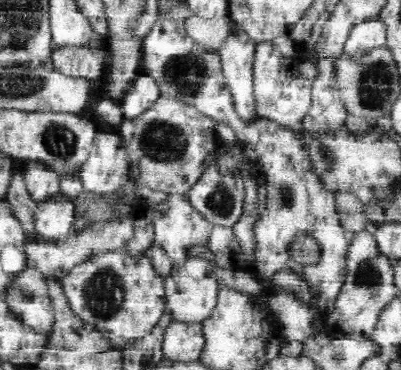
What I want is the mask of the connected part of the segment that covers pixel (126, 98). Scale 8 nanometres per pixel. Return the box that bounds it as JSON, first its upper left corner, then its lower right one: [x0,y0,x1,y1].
[120,73,162,119]

